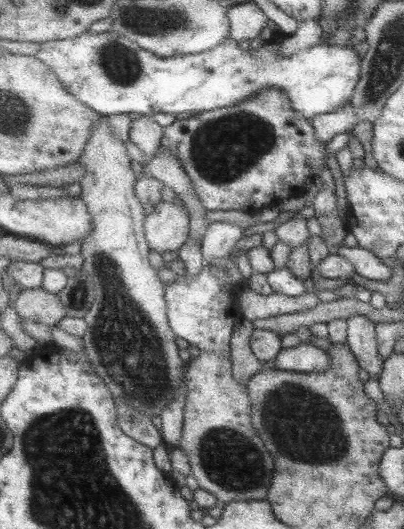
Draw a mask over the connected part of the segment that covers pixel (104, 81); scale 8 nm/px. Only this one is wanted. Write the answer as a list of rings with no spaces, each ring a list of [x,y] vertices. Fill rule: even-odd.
[[[116,31],[101,33],[84,32],[75,38],[59,39],[42,43],[42,49],[34,56],[47,63],[58,74],[63,86],[83,104],[89,105],[102,115],[116,113],[140,113],[152,116],[154,113],[180,115],[183,111],[197,114],[219,107],[236,106],[252,98],[262,90],[276,86],[284,90],[291,99],[291,106],[299,116],[312,120],[314,116],[337,112],[350,102],[361,81],[363,57],[353,45],[318,44],[299,51],[290,57],[277,55],[277,45],[270,42],[262,49],[244,51],[237,41],[230,37],[222,45],[201,54],[180,54],[162,57],[153,51],[140,47],[139,43],[122,36]]]

